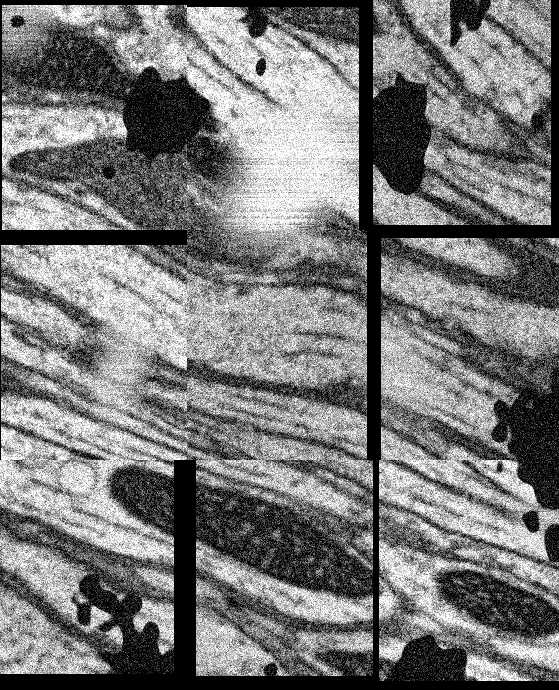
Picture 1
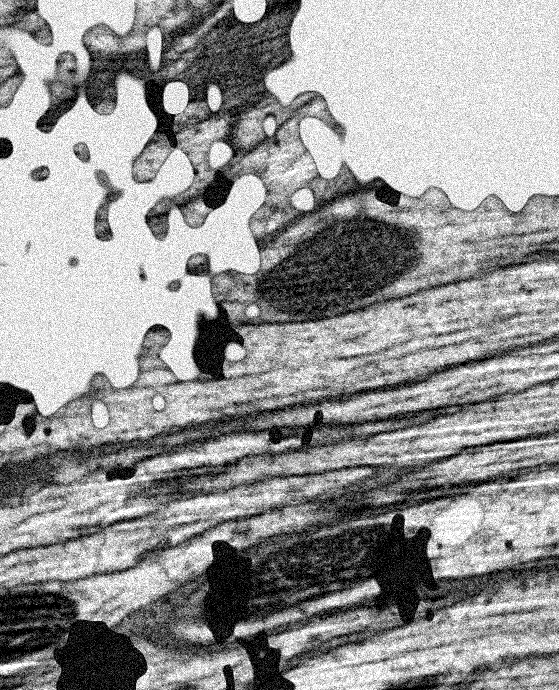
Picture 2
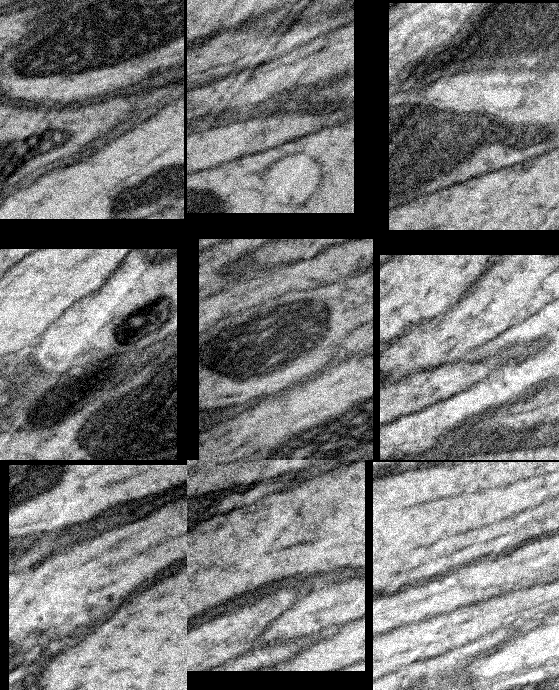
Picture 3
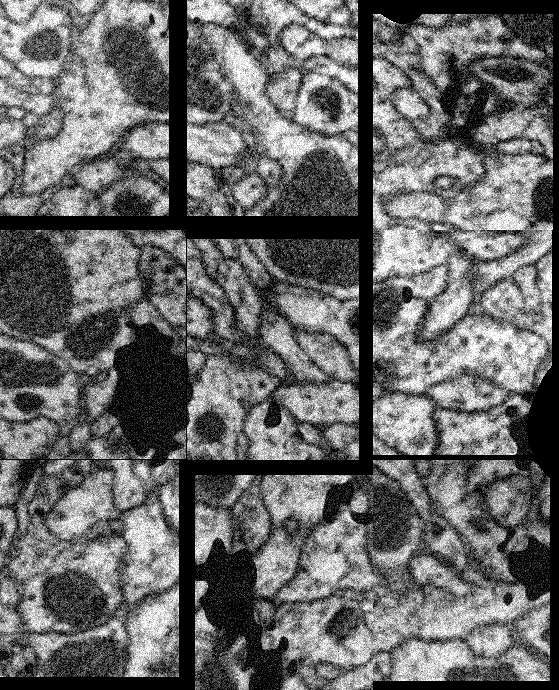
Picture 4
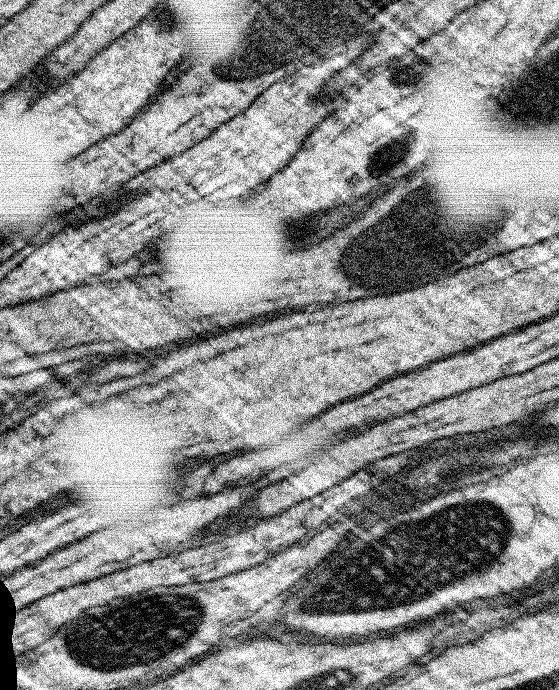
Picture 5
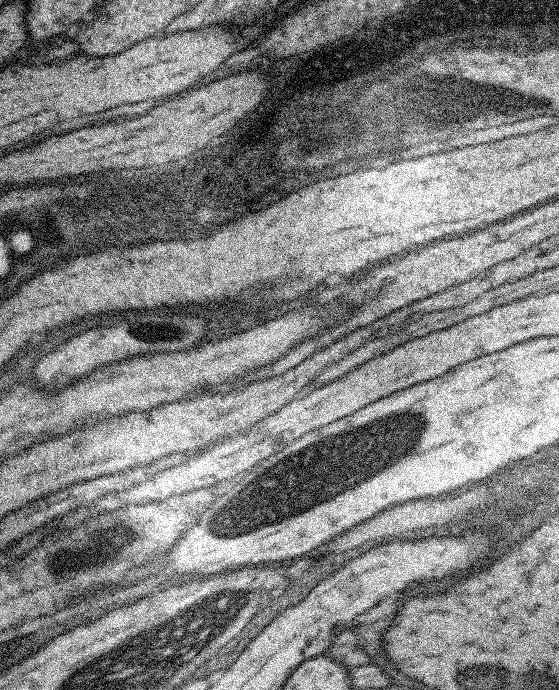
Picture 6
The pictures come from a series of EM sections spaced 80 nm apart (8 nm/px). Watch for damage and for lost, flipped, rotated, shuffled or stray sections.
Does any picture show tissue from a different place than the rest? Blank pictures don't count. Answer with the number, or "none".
4

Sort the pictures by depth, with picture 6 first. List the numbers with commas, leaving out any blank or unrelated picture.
6, 1, 3, 5, 2

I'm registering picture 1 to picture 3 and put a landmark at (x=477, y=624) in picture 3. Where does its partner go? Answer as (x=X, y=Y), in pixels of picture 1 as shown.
(x=249, y=444)

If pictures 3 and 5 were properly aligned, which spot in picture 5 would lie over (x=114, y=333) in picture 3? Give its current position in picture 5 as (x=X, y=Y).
(x=367, y=162)

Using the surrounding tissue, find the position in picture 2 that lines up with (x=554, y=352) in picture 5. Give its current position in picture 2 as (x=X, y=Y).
(x=491, y=394)

